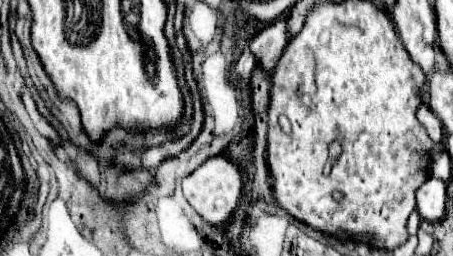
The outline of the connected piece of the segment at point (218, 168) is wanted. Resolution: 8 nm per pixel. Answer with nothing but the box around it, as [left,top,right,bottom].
[183,154,243,224]

